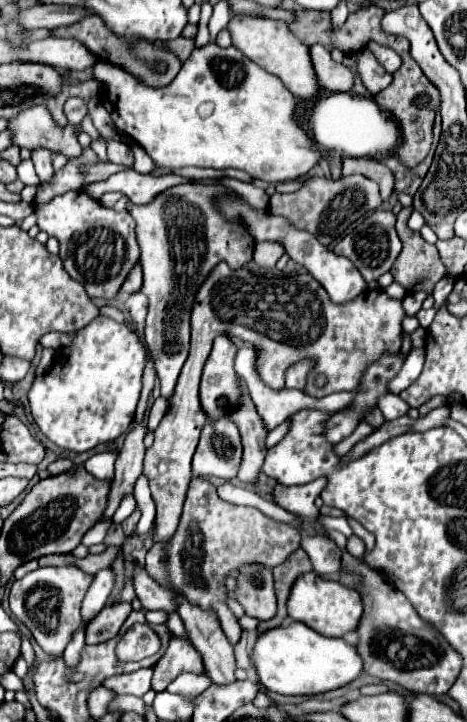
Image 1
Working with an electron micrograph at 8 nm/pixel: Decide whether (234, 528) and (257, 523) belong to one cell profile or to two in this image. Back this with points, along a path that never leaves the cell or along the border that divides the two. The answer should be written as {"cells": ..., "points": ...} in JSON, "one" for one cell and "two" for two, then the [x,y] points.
{"cells":"one","points":[[247,526]]}

